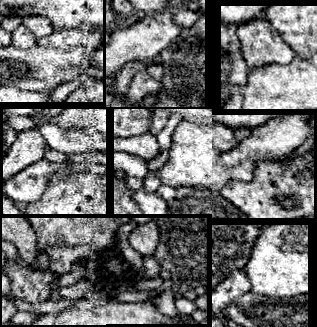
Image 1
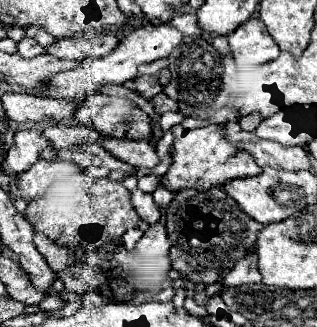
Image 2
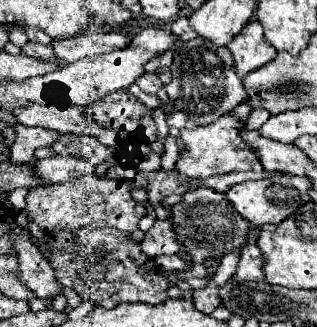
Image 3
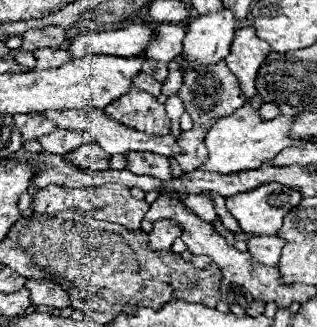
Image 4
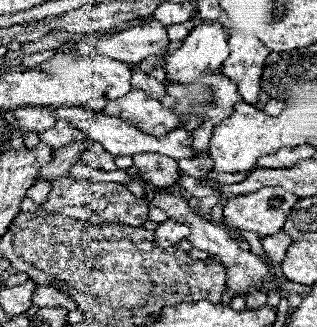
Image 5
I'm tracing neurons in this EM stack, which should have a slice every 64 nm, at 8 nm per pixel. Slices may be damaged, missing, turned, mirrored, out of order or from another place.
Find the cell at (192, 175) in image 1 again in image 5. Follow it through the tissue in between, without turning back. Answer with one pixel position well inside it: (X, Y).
(240, 140)

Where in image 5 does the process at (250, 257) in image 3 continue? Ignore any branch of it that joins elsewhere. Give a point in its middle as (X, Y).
(275, 247)

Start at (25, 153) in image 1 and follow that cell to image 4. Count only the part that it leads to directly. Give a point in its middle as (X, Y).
(32, 125)

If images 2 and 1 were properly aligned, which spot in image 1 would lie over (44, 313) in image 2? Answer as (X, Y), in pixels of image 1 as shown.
(45, 310)

